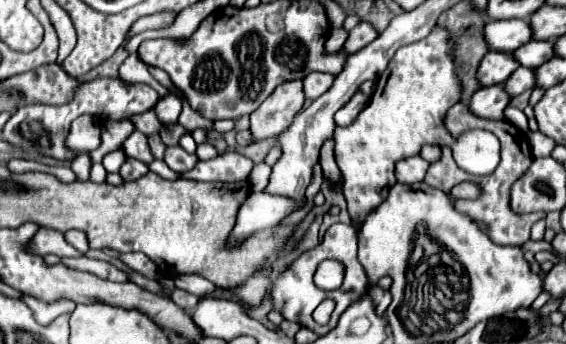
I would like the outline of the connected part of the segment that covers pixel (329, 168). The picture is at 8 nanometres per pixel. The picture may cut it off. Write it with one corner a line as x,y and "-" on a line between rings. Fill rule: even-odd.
326,140
324,142
324,146
320,150
320,164
322,164
322,170
324,170
324,174
326,174
326,178
330,182
336,184
336,182
342,180
340,170
338,170
338,166
334,162
334,140

